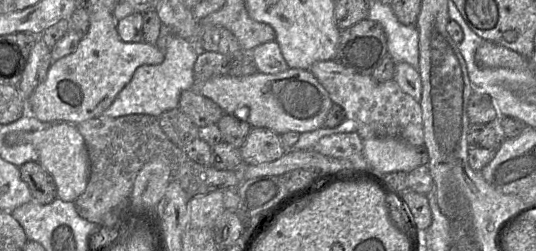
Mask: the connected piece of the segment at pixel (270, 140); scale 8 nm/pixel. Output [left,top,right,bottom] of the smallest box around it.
[240,127,287,165]

